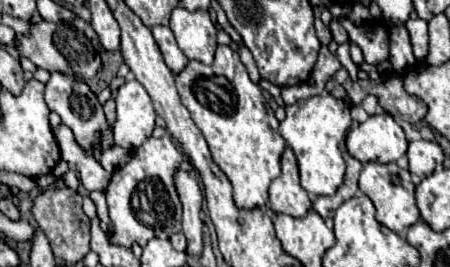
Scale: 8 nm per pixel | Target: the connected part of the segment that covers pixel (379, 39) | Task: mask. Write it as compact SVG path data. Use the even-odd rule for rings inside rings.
M340 16L338 24L350 34L350 40L356 42L368 64L380 64L388 60L388 30L384 26L356 26L350 18Z

